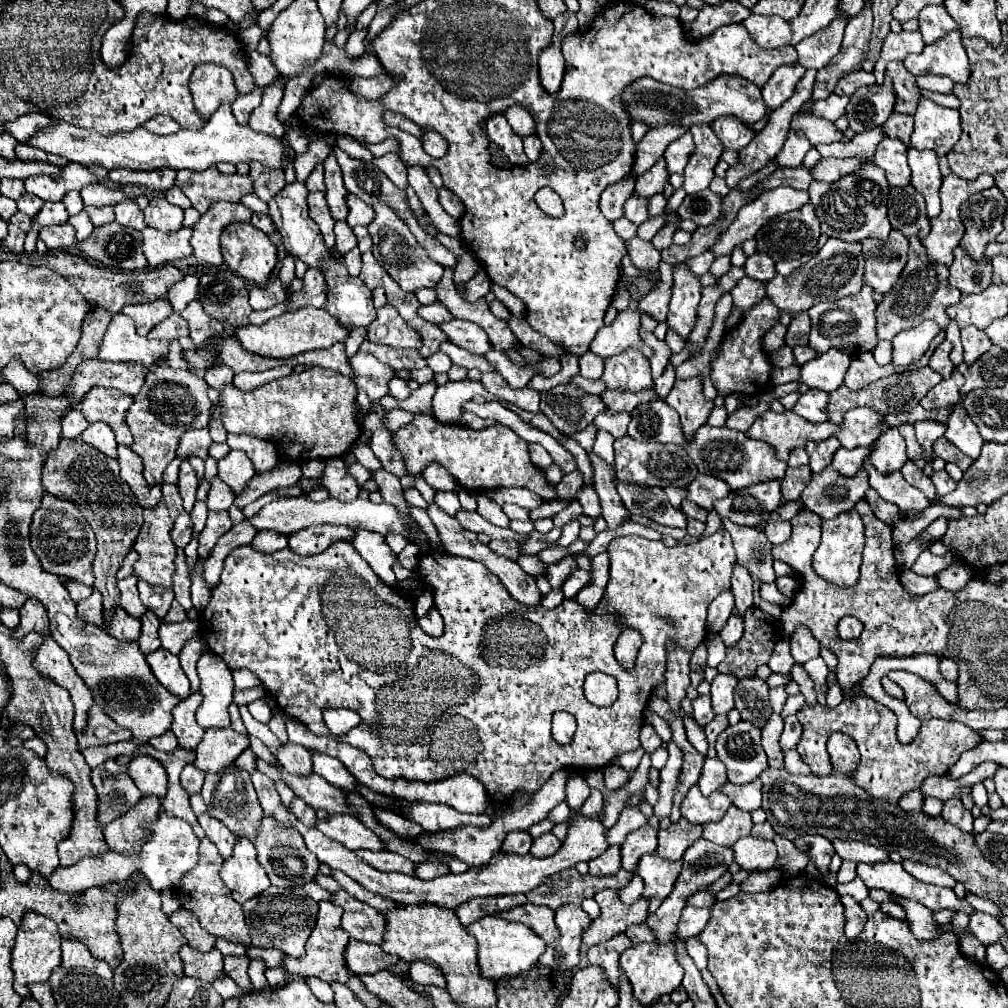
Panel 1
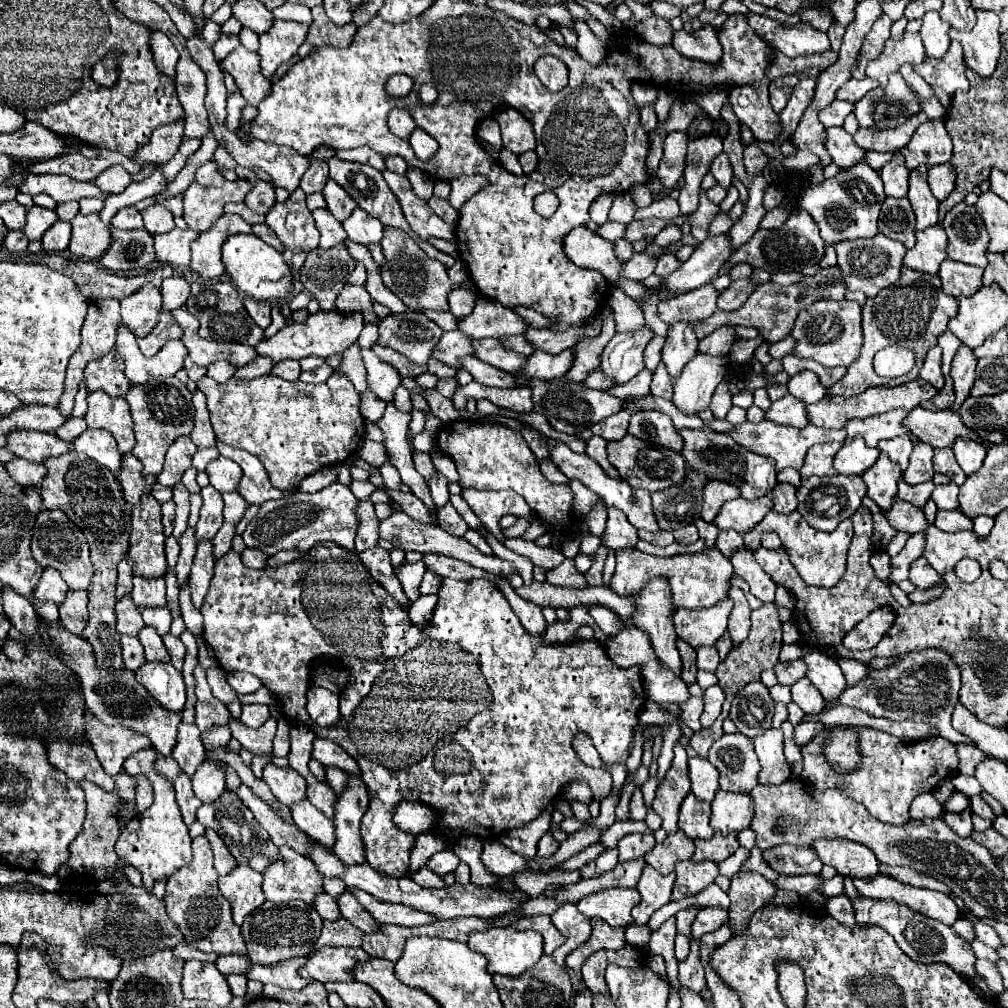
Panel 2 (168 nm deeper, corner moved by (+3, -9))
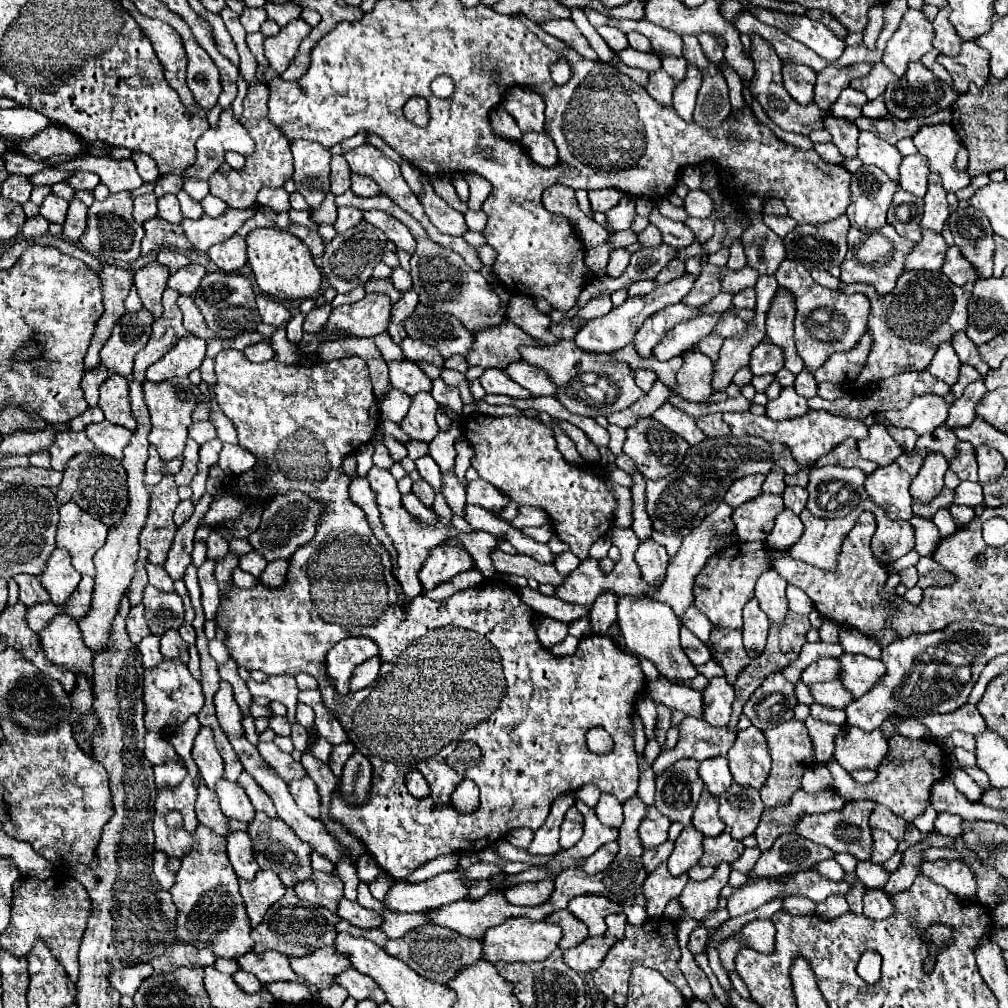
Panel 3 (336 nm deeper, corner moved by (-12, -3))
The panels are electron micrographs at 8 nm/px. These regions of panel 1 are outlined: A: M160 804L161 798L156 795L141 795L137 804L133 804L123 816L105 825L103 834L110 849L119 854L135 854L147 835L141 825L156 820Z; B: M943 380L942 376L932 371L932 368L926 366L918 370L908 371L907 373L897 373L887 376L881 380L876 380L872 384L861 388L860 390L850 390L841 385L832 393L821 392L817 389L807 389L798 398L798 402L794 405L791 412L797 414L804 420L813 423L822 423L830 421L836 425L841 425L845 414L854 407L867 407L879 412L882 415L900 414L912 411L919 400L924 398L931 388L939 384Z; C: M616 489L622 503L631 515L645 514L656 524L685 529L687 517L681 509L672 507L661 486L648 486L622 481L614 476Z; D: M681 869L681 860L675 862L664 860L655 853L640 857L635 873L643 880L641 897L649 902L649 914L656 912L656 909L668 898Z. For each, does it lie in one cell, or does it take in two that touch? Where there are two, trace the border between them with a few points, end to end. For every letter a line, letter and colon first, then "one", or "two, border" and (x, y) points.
A: one
B: two, border (829, 393), (827, 403), (824, 406), (824, 413), (828, 420)
C: one
D: one

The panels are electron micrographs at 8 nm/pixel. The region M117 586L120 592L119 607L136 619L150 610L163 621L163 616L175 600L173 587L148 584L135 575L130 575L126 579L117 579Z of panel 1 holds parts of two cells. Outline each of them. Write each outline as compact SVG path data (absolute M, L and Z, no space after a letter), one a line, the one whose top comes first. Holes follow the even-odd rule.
M130 575L126 579L117 579L117 586L120 592L119 607L122 607L132 617L139 619L147 609L140 601L137 590L138 579L135 575Z
M138 579L137 590L139 598L144 607L154 612L163 621L172 601L175 600L173 587L162 587L146 583L144 580Z

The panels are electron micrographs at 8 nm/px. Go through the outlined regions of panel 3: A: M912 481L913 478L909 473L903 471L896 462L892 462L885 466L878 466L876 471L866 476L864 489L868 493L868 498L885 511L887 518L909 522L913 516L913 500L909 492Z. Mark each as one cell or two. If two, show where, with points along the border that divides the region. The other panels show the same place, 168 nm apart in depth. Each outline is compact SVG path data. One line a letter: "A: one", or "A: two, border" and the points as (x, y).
A: one

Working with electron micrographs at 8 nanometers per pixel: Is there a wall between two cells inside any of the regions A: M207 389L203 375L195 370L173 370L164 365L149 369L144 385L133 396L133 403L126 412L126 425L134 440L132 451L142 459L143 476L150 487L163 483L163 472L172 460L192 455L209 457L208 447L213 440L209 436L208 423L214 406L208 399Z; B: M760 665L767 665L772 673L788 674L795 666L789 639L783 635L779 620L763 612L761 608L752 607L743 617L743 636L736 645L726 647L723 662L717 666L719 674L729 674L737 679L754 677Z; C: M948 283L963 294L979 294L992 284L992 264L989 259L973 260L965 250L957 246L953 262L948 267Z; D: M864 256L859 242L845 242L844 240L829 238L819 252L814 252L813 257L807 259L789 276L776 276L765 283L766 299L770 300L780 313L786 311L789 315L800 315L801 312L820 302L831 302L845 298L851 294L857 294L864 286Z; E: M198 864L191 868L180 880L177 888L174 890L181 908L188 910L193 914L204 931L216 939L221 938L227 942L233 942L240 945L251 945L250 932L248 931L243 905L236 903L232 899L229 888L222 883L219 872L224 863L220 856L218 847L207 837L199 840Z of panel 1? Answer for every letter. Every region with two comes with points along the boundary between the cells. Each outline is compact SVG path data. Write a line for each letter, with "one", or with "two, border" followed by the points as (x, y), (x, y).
A: two, border (207, 427), (188, 429), (179, 438), (179, 442), (175, 447), (176, 457)
B: two, border (784, 636), (775, 643), (767, 664)
C: one
D: one
E: one

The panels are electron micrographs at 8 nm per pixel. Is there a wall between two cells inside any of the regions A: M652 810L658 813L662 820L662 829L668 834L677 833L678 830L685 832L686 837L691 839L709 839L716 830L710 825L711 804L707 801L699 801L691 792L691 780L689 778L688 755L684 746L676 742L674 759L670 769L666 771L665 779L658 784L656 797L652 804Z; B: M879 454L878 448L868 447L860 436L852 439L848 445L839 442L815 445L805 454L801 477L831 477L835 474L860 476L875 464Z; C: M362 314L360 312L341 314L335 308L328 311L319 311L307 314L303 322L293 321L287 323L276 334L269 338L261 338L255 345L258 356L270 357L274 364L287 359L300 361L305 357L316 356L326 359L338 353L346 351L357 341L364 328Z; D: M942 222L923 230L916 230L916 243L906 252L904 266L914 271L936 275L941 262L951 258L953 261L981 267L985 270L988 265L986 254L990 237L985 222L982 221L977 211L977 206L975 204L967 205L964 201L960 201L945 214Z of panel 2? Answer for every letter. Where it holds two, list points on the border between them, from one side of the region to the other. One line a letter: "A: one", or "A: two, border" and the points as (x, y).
A: two, border (690, 792), (680, 804), (677, 816), (678, 829)
B: two, border (842, 445), (832, 460), (832, 467), (837, 473)
C: one
D: two, border (942, 223), (947, 238), (946, 254), (948, 257)

